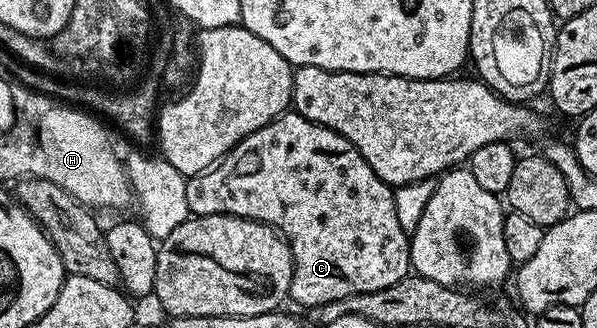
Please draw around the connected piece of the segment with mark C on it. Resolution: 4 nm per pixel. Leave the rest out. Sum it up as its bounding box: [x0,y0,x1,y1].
[186,109,411,309]

